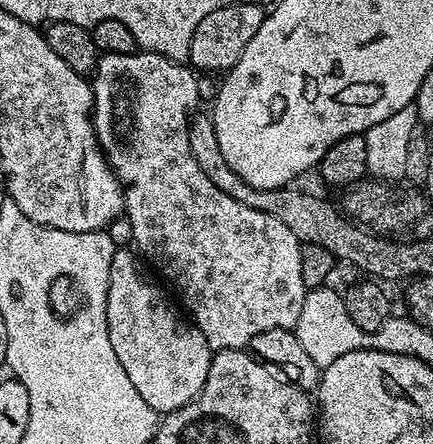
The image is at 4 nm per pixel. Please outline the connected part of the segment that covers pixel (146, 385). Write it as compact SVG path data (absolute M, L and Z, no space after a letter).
M119 247L113 263L109 263L109 343L113 343L117 360L125 367L125 375L129 375L129 383L137 387L141 399L155 413L166 415L185 407L205 387L213 350L198 327L176 308L168 290L151 282L152 274L146 268L143 270L138 260L130 248Z

